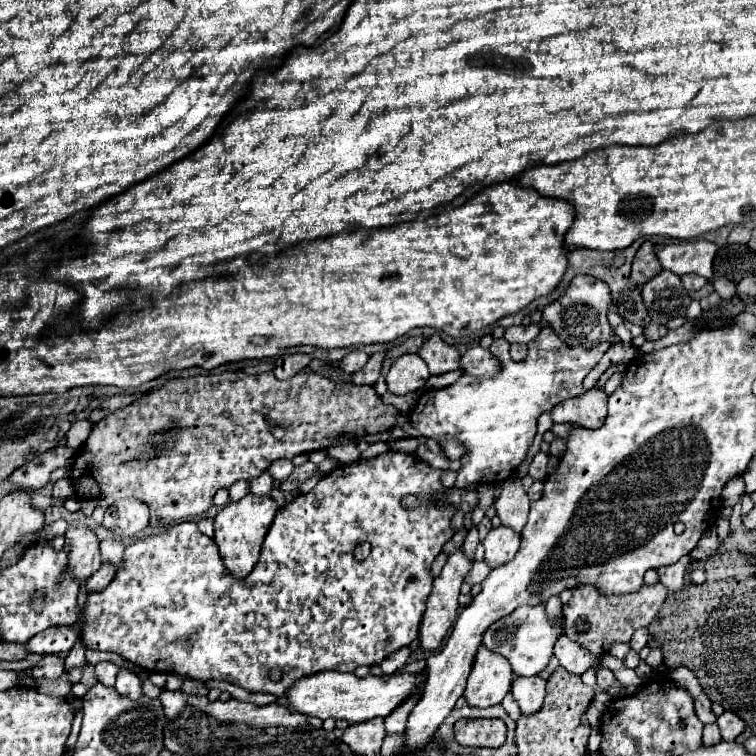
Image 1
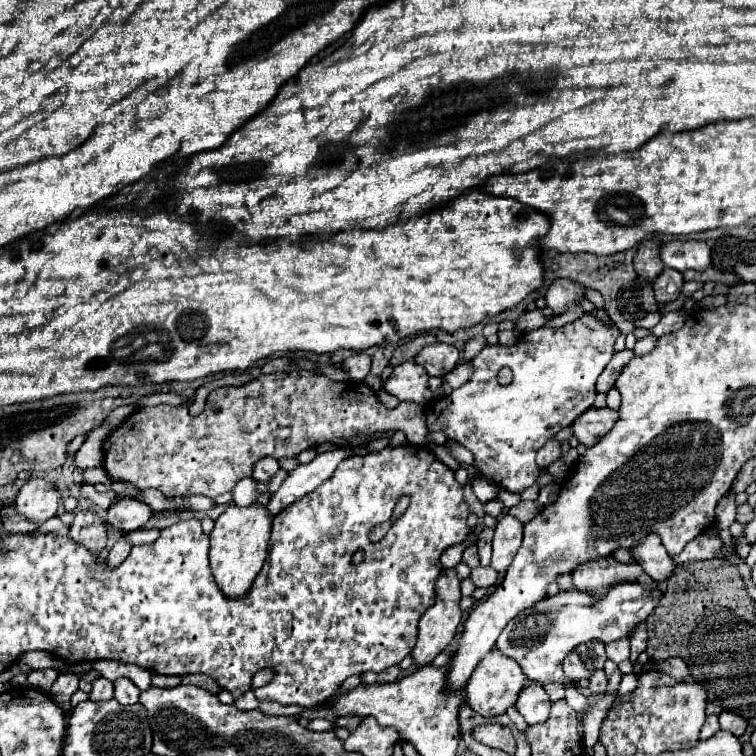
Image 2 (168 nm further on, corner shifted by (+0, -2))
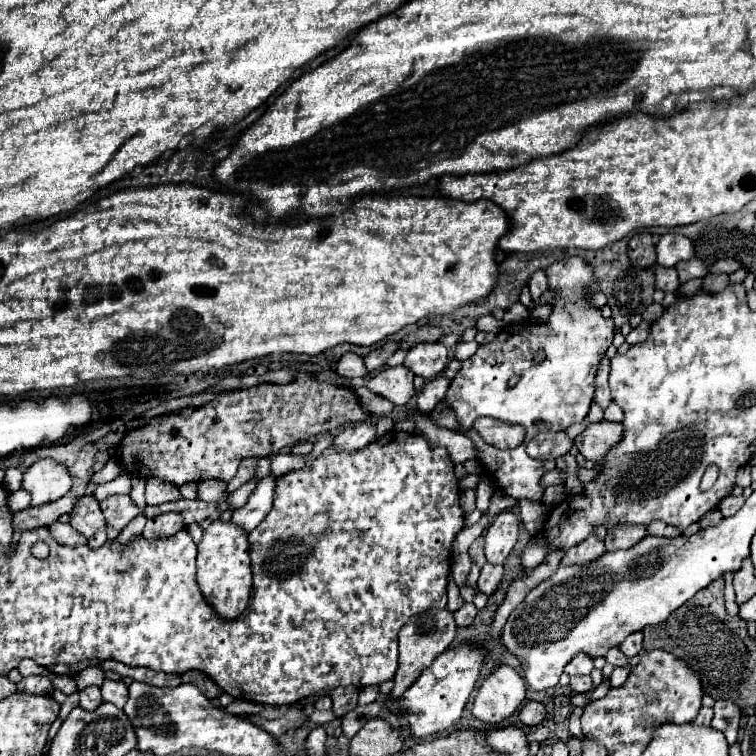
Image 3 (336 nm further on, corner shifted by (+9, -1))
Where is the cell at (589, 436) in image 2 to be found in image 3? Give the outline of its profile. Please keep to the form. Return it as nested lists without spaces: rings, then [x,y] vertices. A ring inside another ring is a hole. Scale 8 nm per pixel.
[[[602,419],[598,423],[590,423],[574,439],[574,445],[578,447],[578,451],[582,453],[584,459],[590,459],[590,461],[598,463],[598,461],[602,461],[602,457],[606,455],[606,451],[614,443],[618,443],[620,437],[622,437],[622,425]]]

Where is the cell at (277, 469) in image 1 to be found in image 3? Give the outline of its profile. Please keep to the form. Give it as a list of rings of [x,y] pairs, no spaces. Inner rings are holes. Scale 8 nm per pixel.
[[[244,459],[242,463],[240,463],[240,467],[238,467],[238,475],[226,485],[228,487],[228,493],[232,493],[232,491],[236,491],[238,487],[242,487],[250,477],[254,477],[254,473],[256,473],[256,459]]]

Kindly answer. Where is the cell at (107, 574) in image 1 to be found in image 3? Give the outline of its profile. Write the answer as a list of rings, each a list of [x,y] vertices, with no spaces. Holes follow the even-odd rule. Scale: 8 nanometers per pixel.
[[[140,513],[134,521],[130,521],[130,523],[128,523],[120,533],[118,533],[116,541],[118,541],[120,545],[128,545],[132,539],[136,539],[136,537],[142,535],[144,523],[146,523],[146,517],[144,517],[144,513]]]

